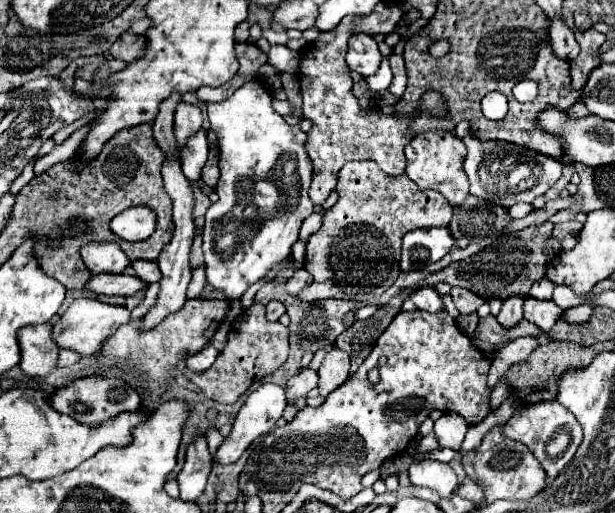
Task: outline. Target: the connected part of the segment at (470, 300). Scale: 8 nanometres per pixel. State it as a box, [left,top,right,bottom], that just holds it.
[451,287,485,313]

